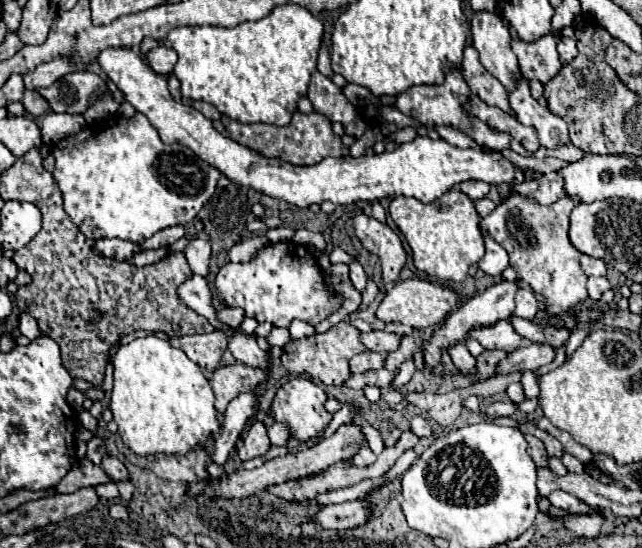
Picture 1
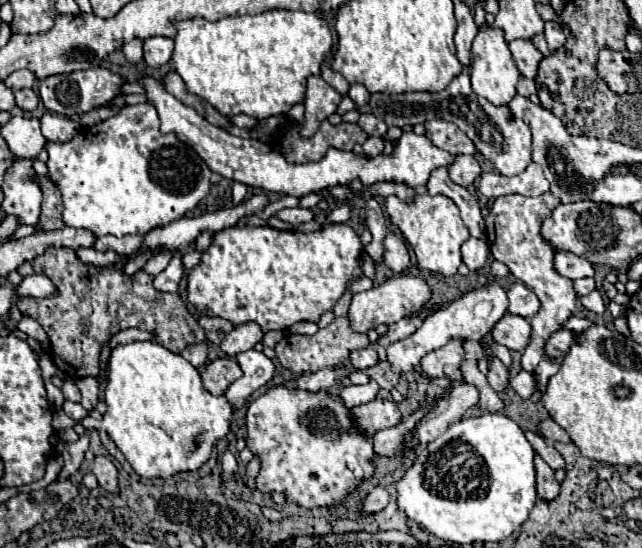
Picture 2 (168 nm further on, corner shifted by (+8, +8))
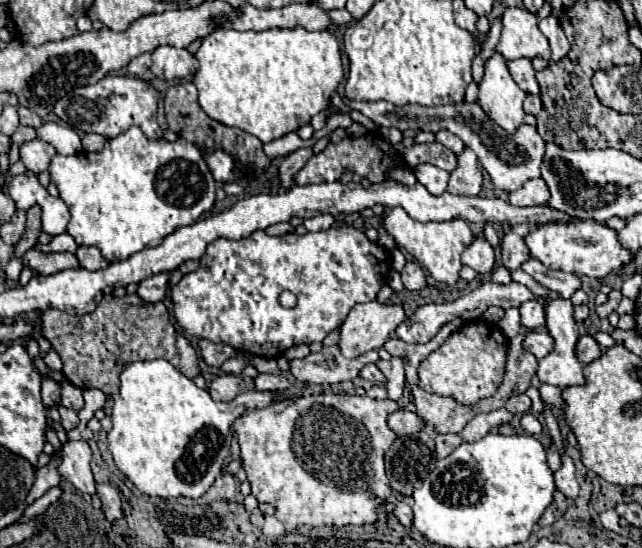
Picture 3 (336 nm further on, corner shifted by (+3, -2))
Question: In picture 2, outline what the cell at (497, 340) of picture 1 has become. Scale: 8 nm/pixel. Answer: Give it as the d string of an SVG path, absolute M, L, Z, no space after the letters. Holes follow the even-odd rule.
M507 312L493 328L493 338L497 344L507 346L509 350L523 352L531 338L531 322L523 316L513 316Z

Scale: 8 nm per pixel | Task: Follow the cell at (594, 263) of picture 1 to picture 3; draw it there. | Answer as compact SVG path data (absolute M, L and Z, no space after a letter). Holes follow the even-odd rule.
M538 260L524 262L522 270L528 272L542 286L558 292L562 298L570 298L582 286L580 276L566 274L566 272L560 272L560 270L550 270L548 266L542 266L542 262L538 262Z

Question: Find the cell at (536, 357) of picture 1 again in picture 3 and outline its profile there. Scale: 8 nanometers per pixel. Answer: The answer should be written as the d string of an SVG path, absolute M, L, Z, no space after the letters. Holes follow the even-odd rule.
M588 334L586 336L580 336L578 346L576 346L576 356L578 356L578 360L582 364L588 364L588 362L596 360L600 354L602 354L600 352L600 346L596 344L596 340L592 336L588 336Z

